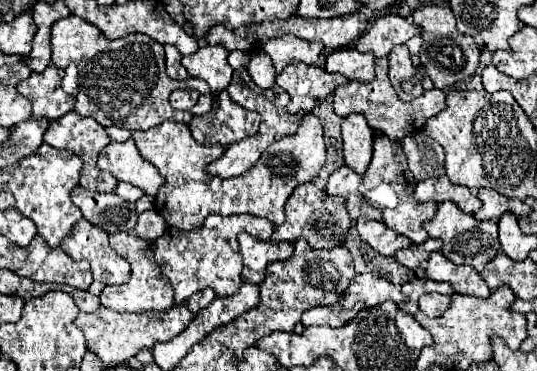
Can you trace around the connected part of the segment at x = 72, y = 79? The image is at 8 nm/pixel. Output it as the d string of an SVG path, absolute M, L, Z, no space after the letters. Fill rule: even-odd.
M70 64L64 71L65 75L61 81L61 87L66 93L76 96L79 91L78 68L76 65Z

